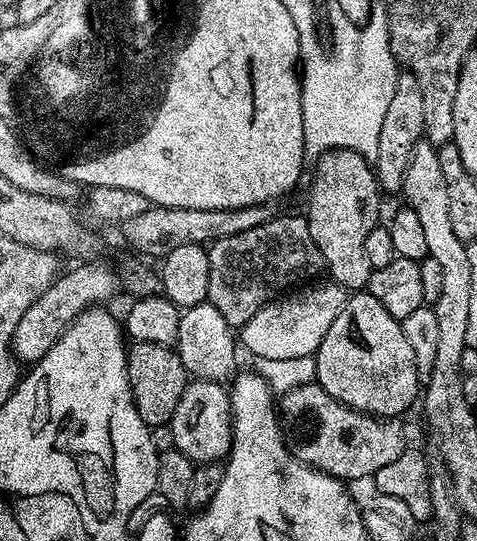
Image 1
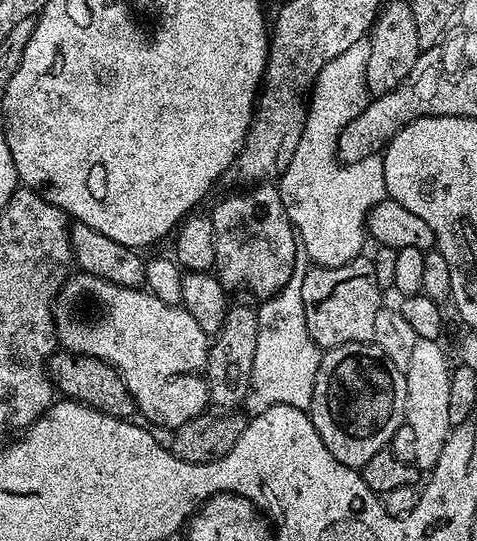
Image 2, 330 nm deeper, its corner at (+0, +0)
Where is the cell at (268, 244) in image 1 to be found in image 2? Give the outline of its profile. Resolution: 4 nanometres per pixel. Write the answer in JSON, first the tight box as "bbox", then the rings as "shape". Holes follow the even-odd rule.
{"bbox":[210,182,298,298],"shape":[[[260,182],[247,189],[245,196],[228,196],[210,212],[214,226],[214,275],[220,279],[225,292],[249,292],[267,298],[278,294],[290,281],[295,266],[295,246],[298,235],[283,209],[282,198],[275,183]]]}

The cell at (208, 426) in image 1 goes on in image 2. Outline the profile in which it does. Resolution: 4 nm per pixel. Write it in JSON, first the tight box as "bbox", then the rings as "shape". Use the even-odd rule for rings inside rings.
{"bbox":[52,275,210,430],"shape":[[[75,275],[65,279],[52,309],[52,324],[56,328],[59,347],[78,356],[98,356],[108,361],[126,382],[137,413],[141,417],[144,415],[148,424],[174,430],[205,411],[210,404],[208,381],[204,379],[210,336],[194,322],[194,318],[190,318],[188,311],[180,304],[167,304],[154,298],[154,294],[143,287],[119,288],[114,282],[106,282],[97,276]]]}

